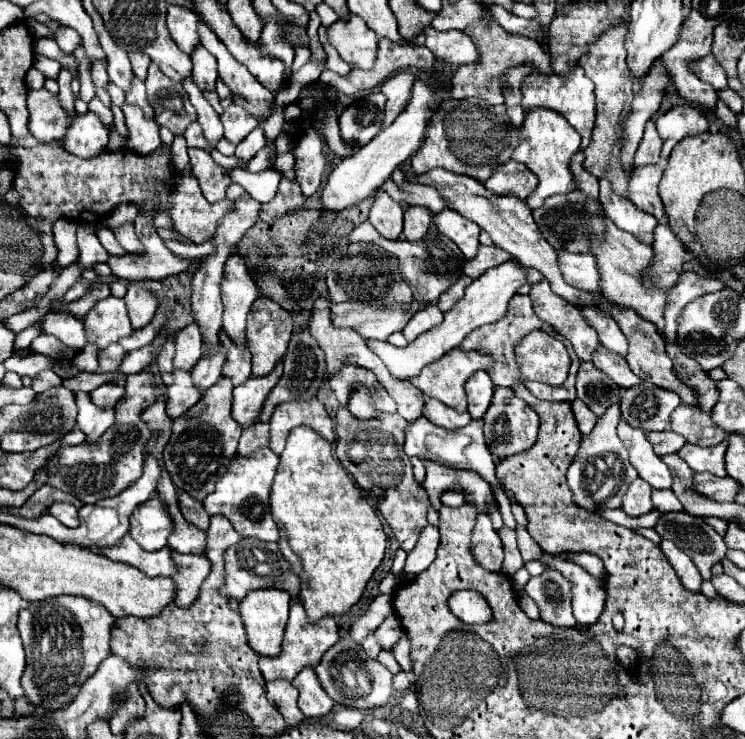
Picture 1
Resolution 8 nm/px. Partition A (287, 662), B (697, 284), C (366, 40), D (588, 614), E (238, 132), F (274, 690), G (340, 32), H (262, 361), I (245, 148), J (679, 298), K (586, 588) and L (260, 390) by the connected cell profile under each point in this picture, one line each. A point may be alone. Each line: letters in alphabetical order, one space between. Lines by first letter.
A
B J
C G
D K
E
F
H
I
L

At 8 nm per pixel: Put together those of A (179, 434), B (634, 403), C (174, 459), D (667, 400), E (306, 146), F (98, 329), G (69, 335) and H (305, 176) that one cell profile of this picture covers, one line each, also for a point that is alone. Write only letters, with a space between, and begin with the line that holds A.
A C
B D
E H
F
G

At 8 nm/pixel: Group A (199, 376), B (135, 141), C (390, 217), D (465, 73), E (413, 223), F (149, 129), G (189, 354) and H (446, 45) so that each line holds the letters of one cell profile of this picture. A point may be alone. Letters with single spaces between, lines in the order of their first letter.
A
B F
C
D
E
G
H

